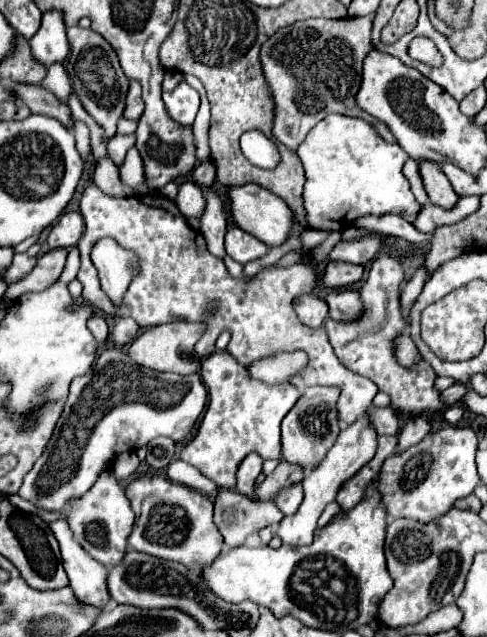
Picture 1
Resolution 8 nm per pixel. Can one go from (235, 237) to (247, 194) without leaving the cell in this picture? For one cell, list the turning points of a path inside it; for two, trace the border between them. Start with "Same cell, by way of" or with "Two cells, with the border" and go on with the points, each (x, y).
Two cells, with the border (233, 224), (236, 224), (246, 233), (253, 235), (269, 248)

